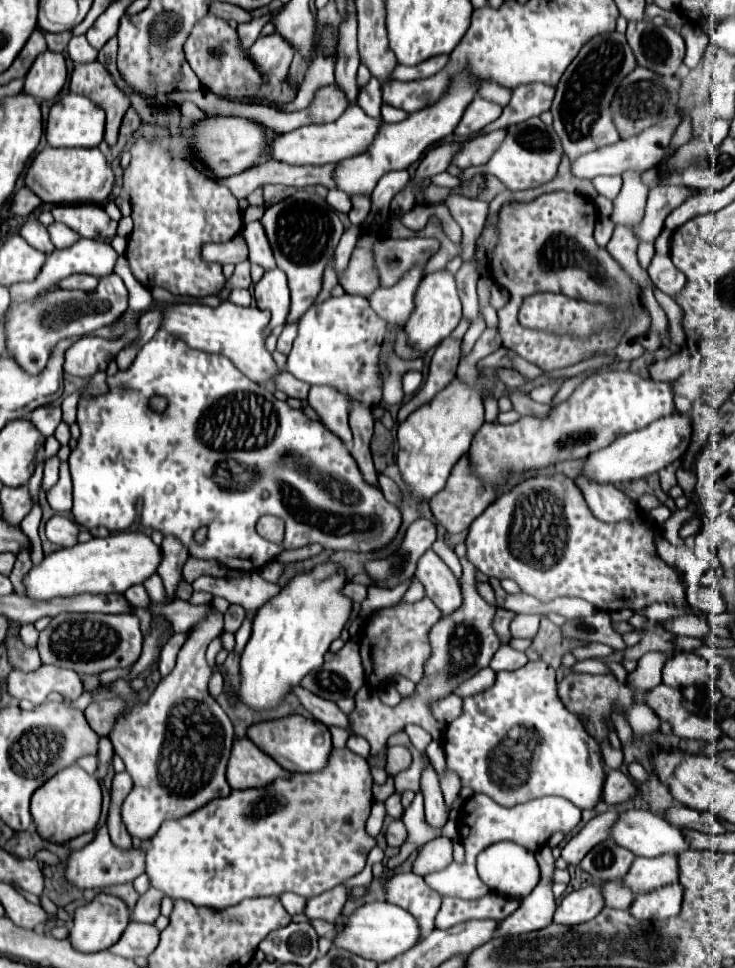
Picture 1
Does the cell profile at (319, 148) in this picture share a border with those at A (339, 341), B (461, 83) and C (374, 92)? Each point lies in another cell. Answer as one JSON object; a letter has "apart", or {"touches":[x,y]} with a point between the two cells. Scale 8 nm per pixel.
{"A":"apart","B":{"touches":[364,150]},"C":{"touches":[364,111]}}

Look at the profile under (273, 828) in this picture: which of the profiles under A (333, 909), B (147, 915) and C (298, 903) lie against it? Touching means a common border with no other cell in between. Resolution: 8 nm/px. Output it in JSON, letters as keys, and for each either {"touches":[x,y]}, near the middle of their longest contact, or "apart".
{"A":{"touches":[325,891]},"B":{"touches":[159,889]},"C":{"touches":[295,893]}}

